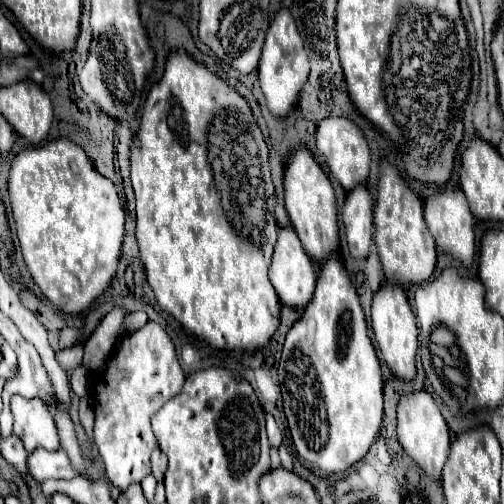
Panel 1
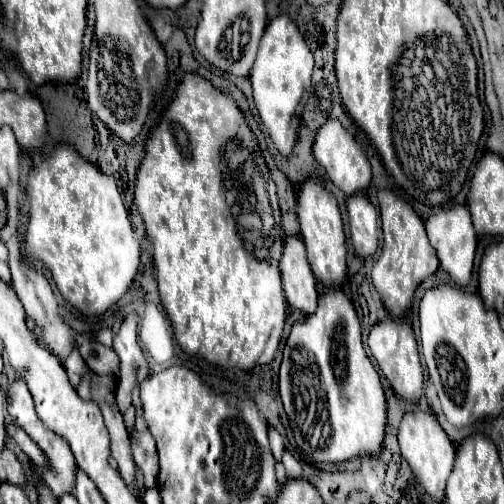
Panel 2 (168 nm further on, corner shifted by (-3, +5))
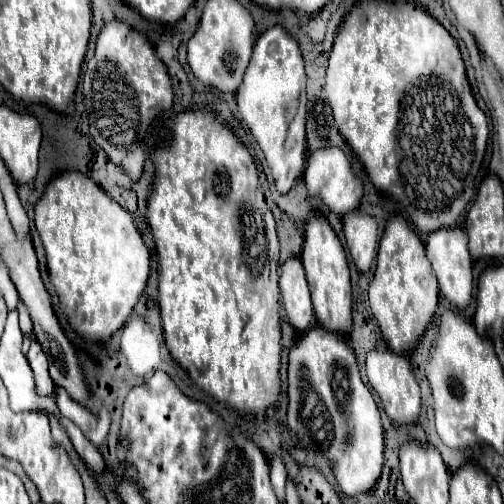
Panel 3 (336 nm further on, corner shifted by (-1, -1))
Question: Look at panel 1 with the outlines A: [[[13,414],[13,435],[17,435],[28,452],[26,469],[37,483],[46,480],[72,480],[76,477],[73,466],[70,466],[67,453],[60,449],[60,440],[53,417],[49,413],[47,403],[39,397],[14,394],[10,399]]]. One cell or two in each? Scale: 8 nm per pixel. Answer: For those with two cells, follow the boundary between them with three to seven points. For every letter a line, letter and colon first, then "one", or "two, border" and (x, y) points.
A: two, border (59, 449), (50, 450), (37, 447), (28, 453)

